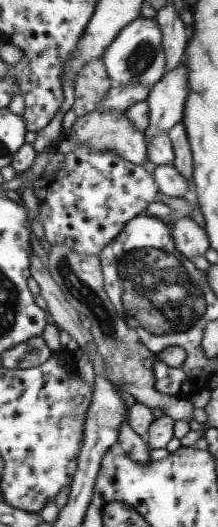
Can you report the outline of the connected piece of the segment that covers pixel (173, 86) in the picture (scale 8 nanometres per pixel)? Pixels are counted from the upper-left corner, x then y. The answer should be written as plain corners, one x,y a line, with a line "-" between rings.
183,60
180,67
174,72
168,72
153,87
148,100
145,100
150,107
150,123
144,131
147,146
155,135
169,132
184,120
188,94
191,92
191,71
188,70
188,61

